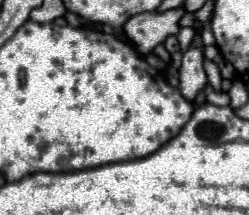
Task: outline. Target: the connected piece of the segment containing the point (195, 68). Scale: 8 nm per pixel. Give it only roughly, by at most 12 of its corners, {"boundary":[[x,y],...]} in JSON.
{"boundary":[[194,37],[182,55],[180,91],[188,101],[206,87],[204,45]]}

